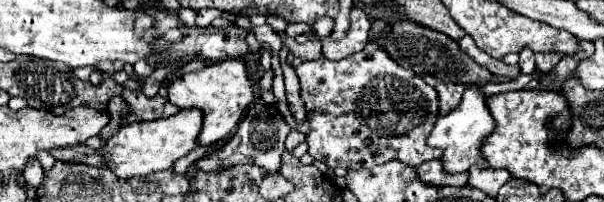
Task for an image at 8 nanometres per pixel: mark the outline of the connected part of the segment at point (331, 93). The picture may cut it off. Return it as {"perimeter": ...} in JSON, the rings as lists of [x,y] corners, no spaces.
{"perimeter":[[[376,19],[370,29],[370,39],[366,47],[340,61],[328,61],[324,57],[314,61],[304,61],[296,67],[296,75],[300,79],[300,97],[306,105],[306,117],[310,131],[306,135],[306,143],[310,147],[310,155],[328,167],[346,167],[346,169],[370,169],[374,165],[382,165],[386,161],[402,161],[404,165],[418,167],[424,161],[440,159],[442,151],[432,149],[426,139],[438,119],[438,95],[434,87],[426,85],[422,75],[400,67],[386,49],[382,49],[380,39],[384,33],[390,33],[390,23],[384,19]]]}

